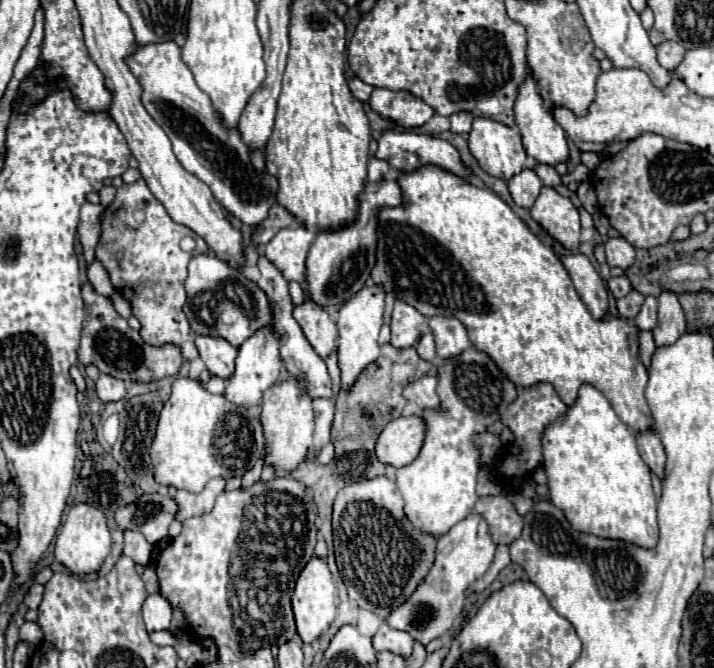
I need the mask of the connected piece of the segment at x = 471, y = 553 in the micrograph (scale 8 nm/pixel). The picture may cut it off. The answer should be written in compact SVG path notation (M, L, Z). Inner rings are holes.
M469 514L465 520L455 524L447 534L437 540L435 562L425 576L425 582L421 582L421 586L417 586L417 590L411 594L411 598L397 610L393 610L393 614L389 614L385 622L389 622L389 626L393 626L395 630L405 630L415 642L421 642L423 646L427 646L435 638L445 636L463 612L469 586L487 572L493 556L495 544L491 540L487 522L479 514ZM423 606L429 608L429 618L423 624L417 624L417 616Z

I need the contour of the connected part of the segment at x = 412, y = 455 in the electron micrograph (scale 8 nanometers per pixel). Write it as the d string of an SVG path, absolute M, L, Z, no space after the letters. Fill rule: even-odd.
M417 414L407 418L399 416L391 420L377 440L375 448L377 458L383 464L391 464L395 468L411 464L419 456L425 432L427 432L425 420Z

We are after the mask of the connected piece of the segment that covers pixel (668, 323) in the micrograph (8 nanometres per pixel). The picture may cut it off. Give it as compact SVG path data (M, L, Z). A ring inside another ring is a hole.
M661 292L661 296L659 296L659 322L653 328L655 346L657 348L671 346L685 332L687 332L685 330L685 314L681 310L677 294Z

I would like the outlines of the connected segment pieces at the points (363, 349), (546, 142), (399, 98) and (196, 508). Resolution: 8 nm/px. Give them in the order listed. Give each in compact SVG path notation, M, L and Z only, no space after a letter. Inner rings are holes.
M365 286L359 290L349 302L345 302L339 310L337 318L337 330L339 330L339 348L337 348L337 358L339 358L339 368L341 368L341 388L349 390L357 382L361 370L369 366L371 362L377 360L379 356L379 330L383 324L383 308L385 308L385 292L379 286Z
M531 76L519 88L519 96L517 96L517 102L515 102L515 124L519 126L525 152L531 158L535 158L539 164L555 166L559 162L569 160L569 148L567 148L565 130L555 122L555 118L551 114L551 106L541 98L537 82Z
M373 88L369 106L379 116L403 128L419 128L435 114L435 110L421 98L409 92L393 92L387 88Z
M213 478L203 488L203 492L199 492L199 494L177 490L173 494L173 498L177 502L177 520L185 520L185 518L191 518L191 516L207 514L213 508L215 498L223 492L223 488L225 488L225 480L223 478Z

